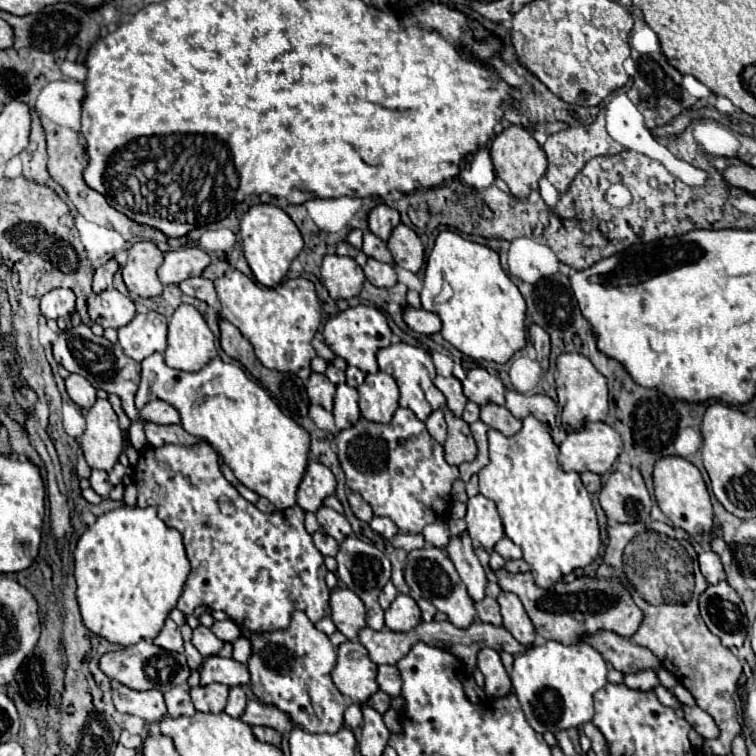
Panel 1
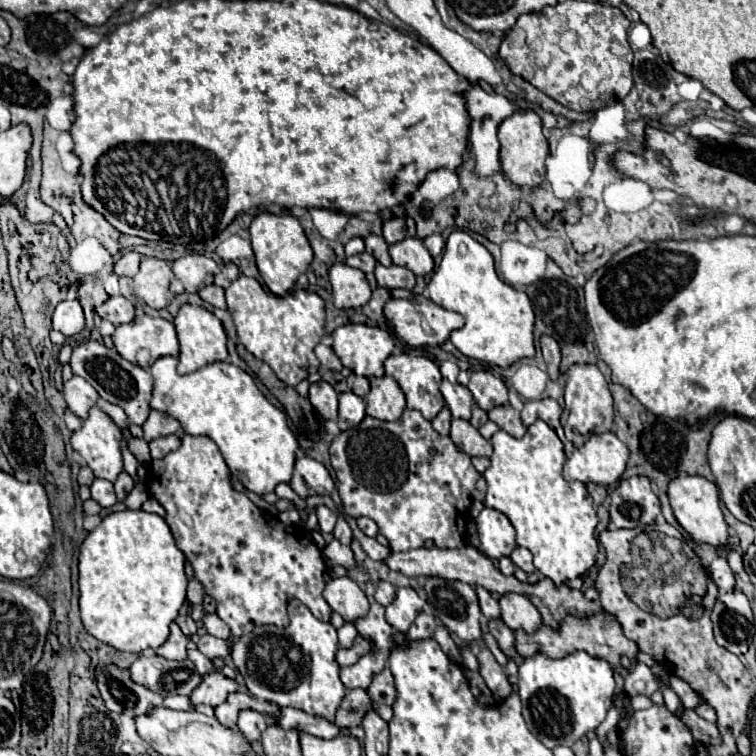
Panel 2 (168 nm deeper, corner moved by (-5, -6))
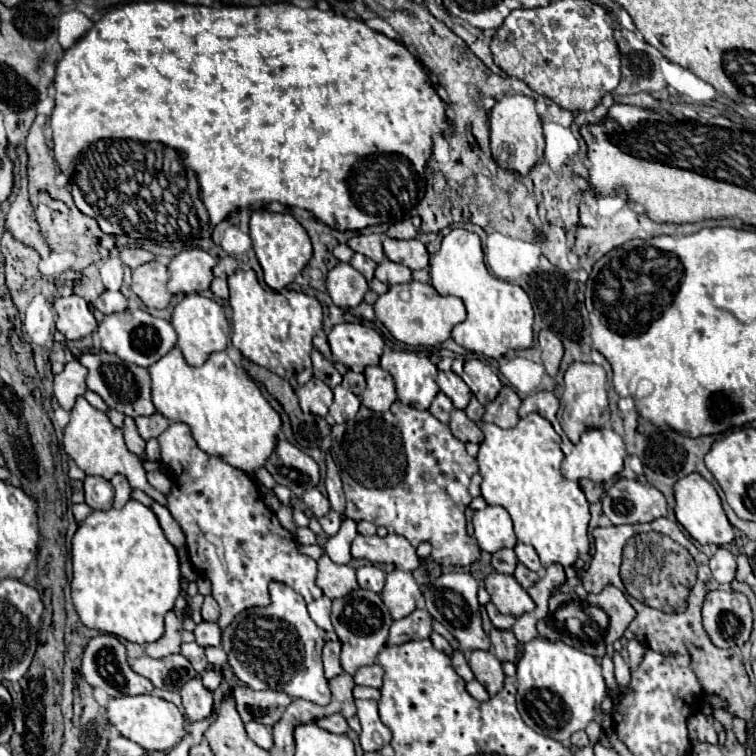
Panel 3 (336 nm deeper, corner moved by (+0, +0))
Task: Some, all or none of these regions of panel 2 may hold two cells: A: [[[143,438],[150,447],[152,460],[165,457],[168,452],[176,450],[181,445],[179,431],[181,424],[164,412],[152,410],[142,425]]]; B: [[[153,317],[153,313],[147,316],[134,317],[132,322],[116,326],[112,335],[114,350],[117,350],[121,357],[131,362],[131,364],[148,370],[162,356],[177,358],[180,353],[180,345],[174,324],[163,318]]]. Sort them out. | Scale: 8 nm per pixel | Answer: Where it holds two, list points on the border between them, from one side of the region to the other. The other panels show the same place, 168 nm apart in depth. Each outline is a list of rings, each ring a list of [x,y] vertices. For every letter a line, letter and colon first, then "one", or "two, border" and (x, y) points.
A: two, border (177, 435), (171, 433), (152, 439), (148, 443)
B: one

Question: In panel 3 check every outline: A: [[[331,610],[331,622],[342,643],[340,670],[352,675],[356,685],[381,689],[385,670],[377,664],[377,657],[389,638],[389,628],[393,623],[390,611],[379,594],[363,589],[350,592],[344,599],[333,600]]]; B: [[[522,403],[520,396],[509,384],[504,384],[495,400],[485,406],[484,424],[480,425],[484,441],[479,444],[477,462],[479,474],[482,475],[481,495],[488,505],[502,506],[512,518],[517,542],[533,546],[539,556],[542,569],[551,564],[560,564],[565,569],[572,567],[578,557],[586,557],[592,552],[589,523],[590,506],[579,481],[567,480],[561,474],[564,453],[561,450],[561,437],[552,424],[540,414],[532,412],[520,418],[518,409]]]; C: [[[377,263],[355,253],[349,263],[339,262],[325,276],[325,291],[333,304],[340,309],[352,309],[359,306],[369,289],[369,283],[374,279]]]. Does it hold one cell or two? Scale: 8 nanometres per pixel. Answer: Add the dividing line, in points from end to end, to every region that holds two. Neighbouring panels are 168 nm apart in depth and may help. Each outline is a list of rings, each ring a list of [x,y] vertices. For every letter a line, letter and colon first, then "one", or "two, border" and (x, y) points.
A: two, border (376, 663), (362, 666), (352, 676)
B: two, border (520, 418), (509, 428), (500, 427), (492, 422), (484, 423)
C: two, border (348, 263), (359, 272), (368, 283)

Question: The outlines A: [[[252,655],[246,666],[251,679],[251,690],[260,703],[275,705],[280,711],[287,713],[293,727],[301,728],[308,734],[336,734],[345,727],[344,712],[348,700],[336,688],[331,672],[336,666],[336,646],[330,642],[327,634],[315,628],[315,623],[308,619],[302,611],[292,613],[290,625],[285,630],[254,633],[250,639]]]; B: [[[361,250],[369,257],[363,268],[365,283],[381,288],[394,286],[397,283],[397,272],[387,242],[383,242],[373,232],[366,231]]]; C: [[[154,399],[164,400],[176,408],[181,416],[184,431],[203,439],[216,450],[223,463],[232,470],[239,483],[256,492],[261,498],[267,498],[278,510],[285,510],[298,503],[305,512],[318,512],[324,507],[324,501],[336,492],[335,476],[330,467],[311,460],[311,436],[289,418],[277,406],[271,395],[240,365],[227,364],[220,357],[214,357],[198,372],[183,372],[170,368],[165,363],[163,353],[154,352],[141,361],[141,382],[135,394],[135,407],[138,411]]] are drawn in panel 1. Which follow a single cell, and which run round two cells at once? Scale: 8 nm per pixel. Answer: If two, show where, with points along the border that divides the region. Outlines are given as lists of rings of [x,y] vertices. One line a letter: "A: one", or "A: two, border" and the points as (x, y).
A: one
B: two, border (369, 257), (371, 256), (383, 263), (394, 265)
C: two, border (310, 458), (296, 488), (297, 502)

